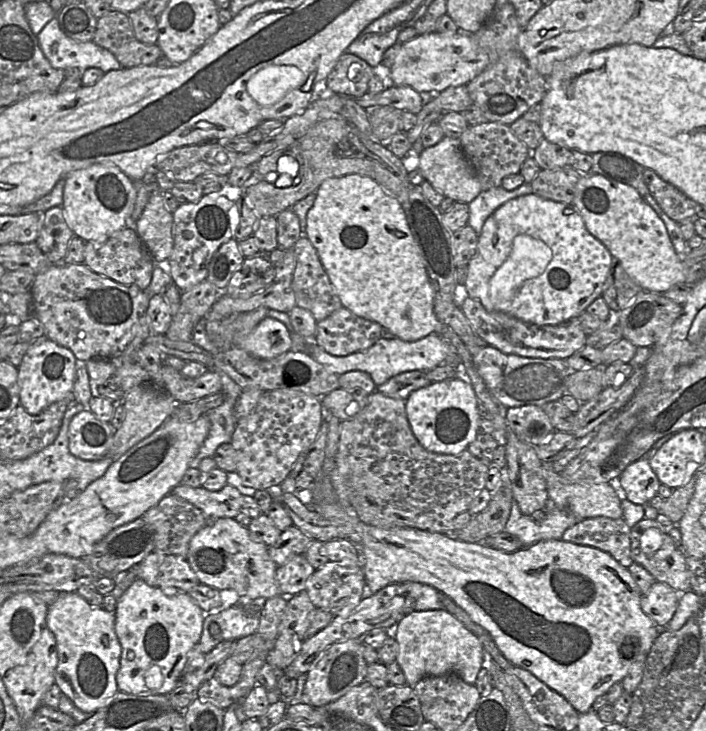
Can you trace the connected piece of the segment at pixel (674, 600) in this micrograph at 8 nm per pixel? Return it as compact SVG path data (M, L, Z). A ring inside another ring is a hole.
M655 582L642 596L641 608L660 628L665 628L676 612L679 595L668 585Z

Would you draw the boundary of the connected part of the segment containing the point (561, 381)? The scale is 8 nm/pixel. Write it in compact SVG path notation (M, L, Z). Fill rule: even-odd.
M490 345L482 347L473 360L486 387L505 408L530 404L543 406L550 401L560 400L567 393L567 377L575 372L566 359L507 354Z

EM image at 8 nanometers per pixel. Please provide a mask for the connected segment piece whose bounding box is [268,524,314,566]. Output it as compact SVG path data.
M293 524L282 531L272 546L268 546L268 554L278 566L281 566L296 555L304 555L313 540Z

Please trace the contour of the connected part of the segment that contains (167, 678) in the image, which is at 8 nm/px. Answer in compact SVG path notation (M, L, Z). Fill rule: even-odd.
M137 579L117 600L114 613L115 632L122 649L120 667L116 674L119 691L136 695L169 694L182 677L189 650L200 640L205 612L187 592L150 586Z

